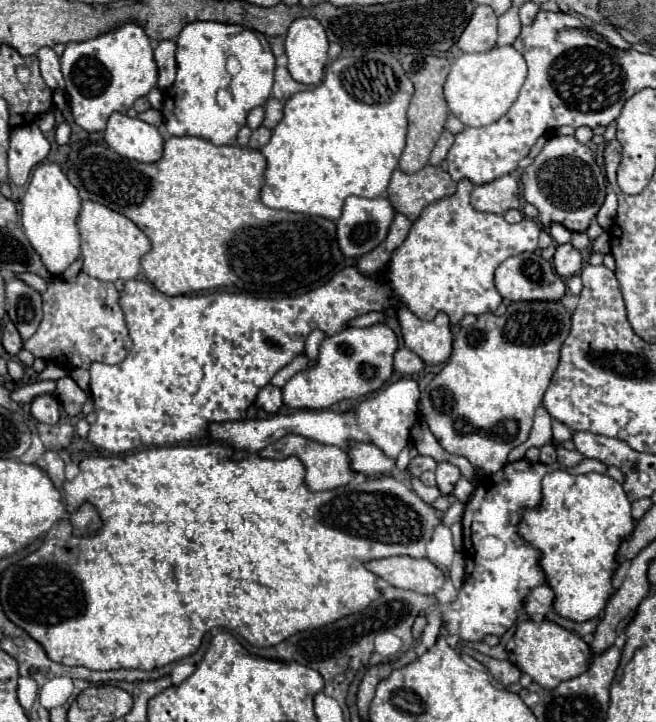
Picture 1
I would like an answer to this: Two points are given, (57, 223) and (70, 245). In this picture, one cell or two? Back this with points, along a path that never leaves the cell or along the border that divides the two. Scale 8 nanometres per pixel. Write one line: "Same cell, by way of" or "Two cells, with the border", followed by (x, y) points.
Same cell, by way of (65, 234)

